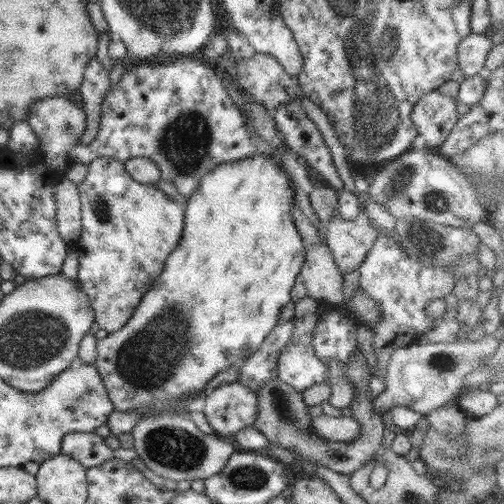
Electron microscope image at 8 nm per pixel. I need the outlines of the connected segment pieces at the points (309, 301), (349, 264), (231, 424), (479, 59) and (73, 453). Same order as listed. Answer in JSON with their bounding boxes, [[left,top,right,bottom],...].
[[277,296,327,393],[324,210,386,274],[204,381,257,439],[457,31,499,78],[59,432,115,468]]

